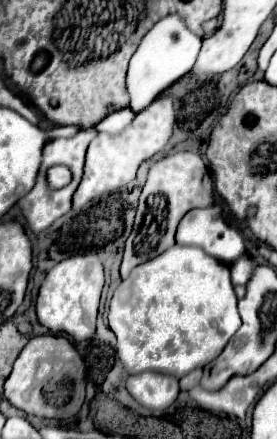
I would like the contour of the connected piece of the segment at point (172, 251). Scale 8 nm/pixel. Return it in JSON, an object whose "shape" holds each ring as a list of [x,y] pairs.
{"shape":[[[174,245],[156,259],[142,263],[136,267],[126,281],[118,285],[108,309],[110,329],[118,337],[118,357],[124,369],[132,373],[158,371],[174,377],[182,377],[186,373],[170,373],[170,371],[194,371],[198,367],[208,365],[214,357],[220,355],[228,339],[240,327],[240,315],[236,309],[236,295],[230,283],[228,265],[212,259],[198,247]]]}

